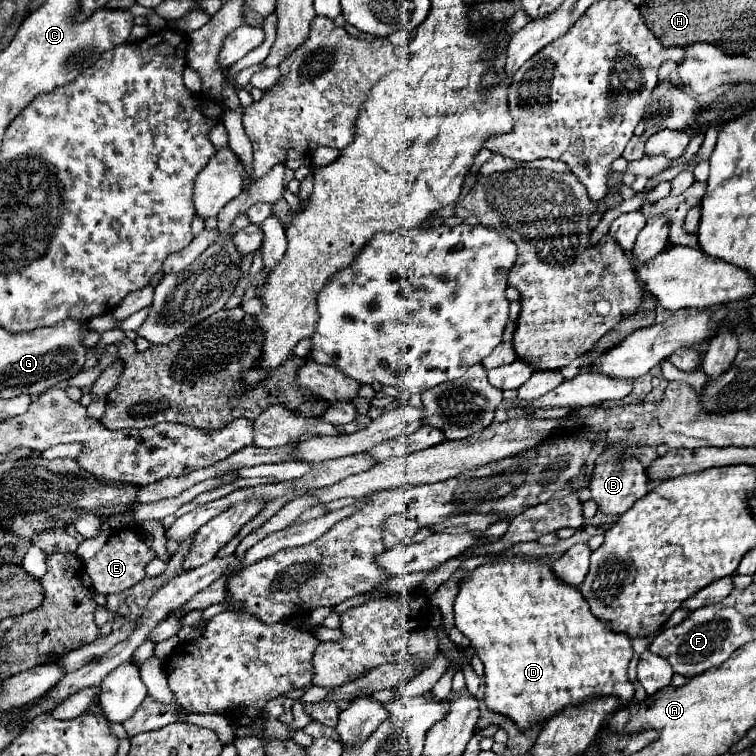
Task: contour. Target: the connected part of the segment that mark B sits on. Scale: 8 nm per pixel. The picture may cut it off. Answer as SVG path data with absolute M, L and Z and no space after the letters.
M602 453L596 457L596 465L590 475L588 487L590 487L592 499L598 503L600 511L606 513L608 517L616 519L622 513L626 513L632 507L632 503L636 503L638 499L642 499L648 493L648 477L646 477L644 465L636 457Z

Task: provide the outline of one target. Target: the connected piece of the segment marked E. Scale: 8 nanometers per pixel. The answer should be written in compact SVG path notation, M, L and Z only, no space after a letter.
M122 529L120 535L116 535L116 539L112 539L112 543L106 543L92 561L86 563L86 571L92 579L92 587L98 593L118 593L124 591L132 585L136 585L138 581L144 579L144 567L146 563L154 559L154 553L146 547L144 539L140 533L136 533L136 529Z

